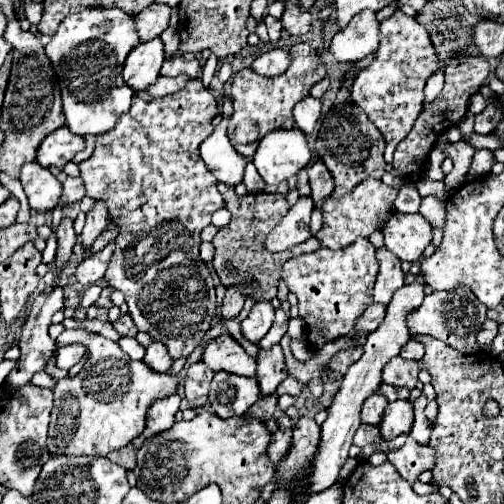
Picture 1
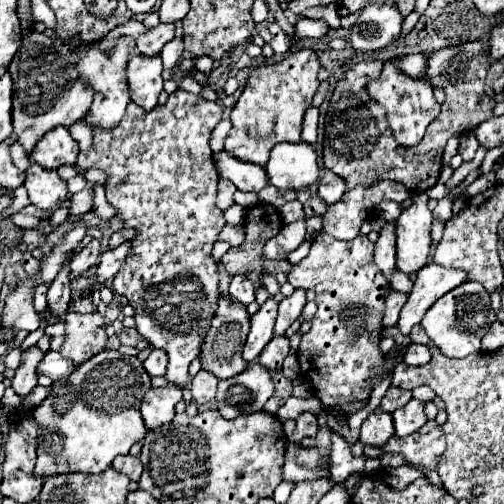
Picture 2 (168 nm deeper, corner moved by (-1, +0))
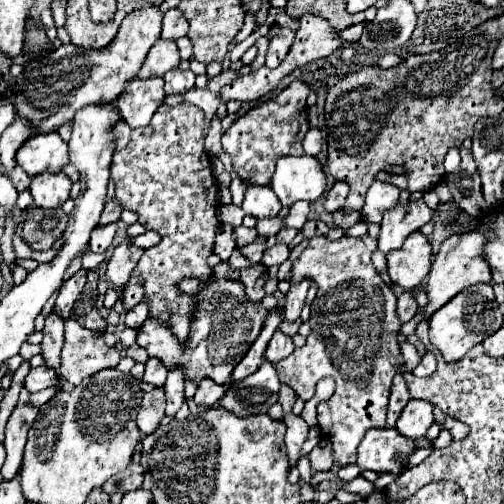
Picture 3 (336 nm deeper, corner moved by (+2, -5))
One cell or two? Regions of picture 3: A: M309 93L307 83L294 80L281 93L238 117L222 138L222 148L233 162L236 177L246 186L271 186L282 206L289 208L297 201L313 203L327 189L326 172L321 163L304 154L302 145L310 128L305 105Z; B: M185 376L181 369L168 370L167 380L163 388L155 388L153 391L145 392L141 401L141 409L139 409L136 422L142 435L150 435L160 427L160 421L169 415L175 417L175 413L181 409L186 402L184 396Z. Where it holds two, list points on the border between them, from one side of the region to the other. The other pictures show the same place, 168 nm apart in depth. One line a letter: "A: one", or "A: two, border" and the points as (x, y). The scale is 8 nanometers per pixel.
A: two, border (303, 154), (283, 155), (275, 163), (275, 168), (269, 180), (270, 185)
B: two, border (162, 388), (165, 394), (166, 413)

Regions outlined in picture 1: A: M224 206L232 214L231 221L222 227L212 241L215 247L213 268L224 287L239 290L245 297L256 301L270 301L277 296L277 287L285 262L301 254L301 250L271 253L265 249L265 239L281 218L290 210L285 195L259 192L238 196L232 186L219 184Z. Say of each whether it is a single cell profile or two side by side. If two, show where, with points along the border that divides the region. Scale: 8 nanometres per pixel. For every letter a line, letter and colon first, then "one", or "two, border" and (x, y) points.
A: one

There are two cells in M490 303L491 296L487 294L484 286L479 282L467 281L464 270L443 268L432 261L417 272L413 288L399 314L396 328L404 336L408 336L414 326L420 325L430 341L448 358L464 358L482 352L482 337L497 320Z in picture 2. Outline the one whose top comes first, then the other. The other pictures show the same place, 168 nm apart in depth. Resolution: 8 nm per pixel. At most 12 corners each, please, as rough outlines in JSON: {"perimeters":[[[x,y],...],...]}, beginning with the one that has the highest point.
{"perimeters":[[[424,265],[399,314],[404,336],[438,298],[464,282],[464,270]],[[467,281],[438,298],[420,326],[448,358],[481,353],[497,320]]]}

